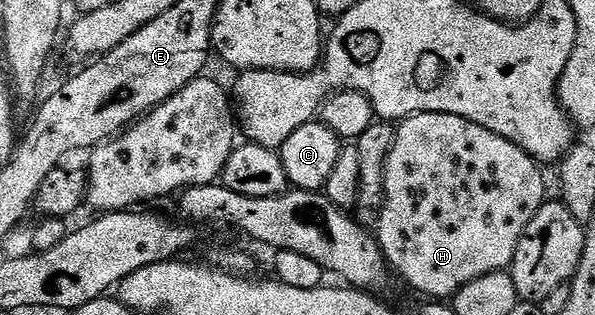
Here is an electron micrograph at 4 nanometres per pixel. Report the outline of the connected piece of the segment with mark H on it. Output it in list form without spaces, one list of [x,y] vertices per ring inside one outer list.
[[[414,113],[396,126],[395,143],[391,147],[391,155],[387,159],[385,172],[385,206],[375,226],[375,236],[381,245],[388,268],[393,269],[413,289],[418,289],[425,299],[452,299],[467,283],[479,279],[488,273],[500,273],[508,270],[513,264],[515,247],[519,247],[519,239],[523,231],[527,231],[527,223],[535,219],[535,211],[544,205],[545,174],[542,166],[534,161],[527,151],[520,149],[515,143],[503,139],[503,135],[495,135],[487,131],[487,127],[479,127],[479,123],[471,123],[459,115],[450,113]]]

